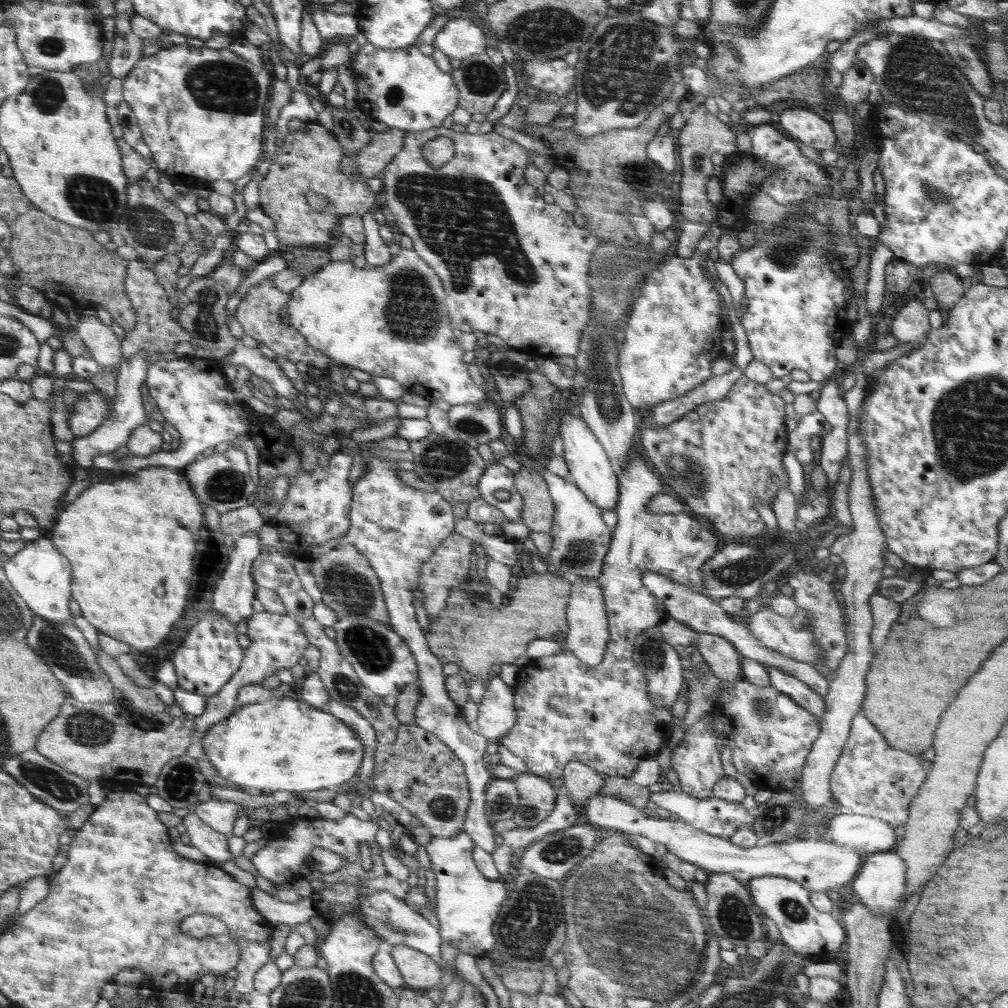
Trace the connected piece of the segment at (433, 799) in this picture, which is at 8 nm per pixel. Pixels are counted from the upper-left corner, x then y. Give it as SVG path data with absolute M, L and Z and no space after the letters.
M415 723L403 724L394 743L375 752L374 772L368 784L383 792L421 820L423 826L436 837L451 837L466 826L466 808L472 794L468 794L466 766L433 732Z

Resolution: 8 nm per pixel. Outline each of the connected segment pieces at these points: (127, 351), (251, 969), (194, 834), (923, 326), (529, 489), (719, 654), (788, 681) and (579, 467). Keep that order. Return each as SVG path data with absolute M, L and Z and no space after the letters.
M129 260L129 262L129 273L126 280L127 289L134 301L135 309L139 313L139 323L136 328L126 332L123 340L125 358L122 363L136 356L141 350L145 350L145 352L149 352L150 355L154 356L154 354L172 352L178 348L178 344L193 339L193 336L181 323L180 315L173 317L172 310L174 310L175 306L171 303L168 291L159 281L156 271L145 260Z
M238 938L238 942L243 948L243 956L235 968L238 976L235 979L235 988L231 999L238 1000L242 995L254 990L253 978L256 972L270 961L270 942L271 940L262 940L262 942L248 942Z
M196 810L183 819L183 824L187 827L191 844L204 852L210 860L228 862L236 858L230 852L230 836L212 828L196 814Z
M911 299L893 319L889 333L898 340L898 345L903 345L907 342L920 343L930 329L929 310L918 299Z
M522 466L515 475L515 487L525 499L521 521L531 532L549 533L554 524L555 505L544 476Z
M699 633L697 640L702 658L716 678L724 683L736 683L744 678L741 671L742 656L733 642L715 634Z
M767 665L770 685L792 697L799 705L803 705L808 712L817 716L817 719L822 716L822 713L827 709L825 699L822 695L814 692L804 682L797 680L794 676L786 674L776 667Z
M558 412L560 424L558 424L558 435L563 438L563 457L566 462L569 478L578 485L585 493L588 500L599 505L601 509L612 510L618 506L618 478L612 472L610 457L607 451L600 445L598 438L588 429L581 418L576 418L568 412Z

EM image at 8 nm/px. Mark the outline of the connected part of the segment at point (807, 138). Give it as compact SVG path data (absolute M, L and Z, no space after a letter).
M794 107L794 110L783 110L778 118L780 126L784 127L794 139L816 150L835 150L836 136L832 134L832 126L826 120L822 120L822 116L814 114L814 110L810 112L806 107Z

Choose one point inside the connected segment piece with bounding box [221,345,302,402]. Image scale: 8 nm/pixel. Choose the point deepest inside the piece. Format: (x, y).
(258, 364)

